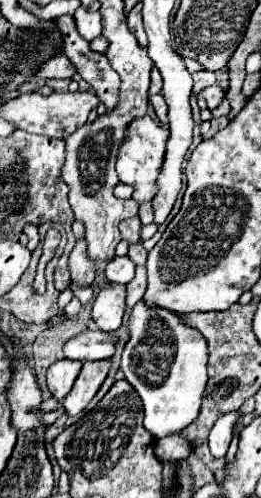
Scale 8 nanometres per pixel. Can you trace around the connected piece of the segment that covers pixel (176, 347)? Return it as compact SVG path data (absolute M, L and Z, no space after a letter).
M144 301L134 305L130 317L130 341L122 353L120 369L144 403L144 427L154 439L180 435L198 415L206 375L208 345L196 329L184 325L180 317L166 309L148 309Z

